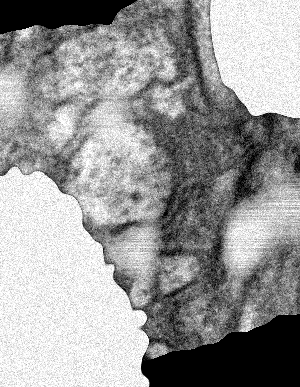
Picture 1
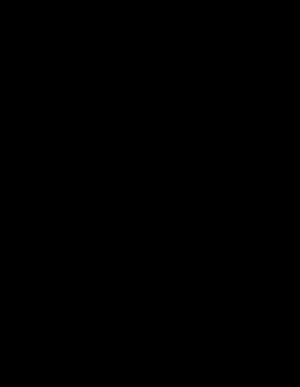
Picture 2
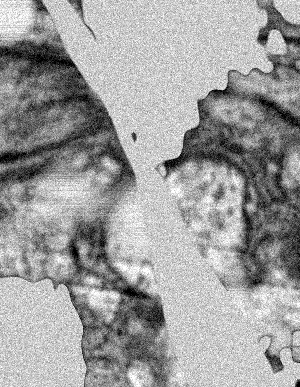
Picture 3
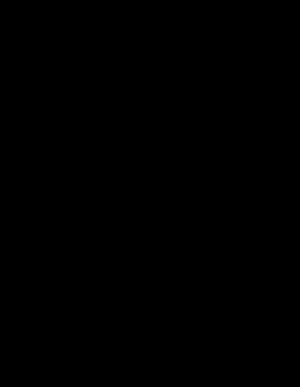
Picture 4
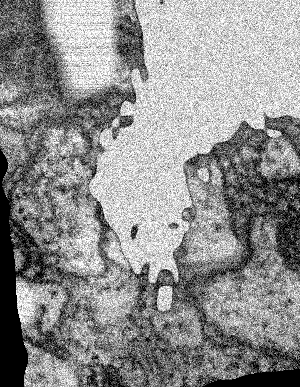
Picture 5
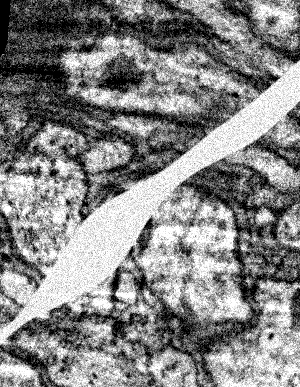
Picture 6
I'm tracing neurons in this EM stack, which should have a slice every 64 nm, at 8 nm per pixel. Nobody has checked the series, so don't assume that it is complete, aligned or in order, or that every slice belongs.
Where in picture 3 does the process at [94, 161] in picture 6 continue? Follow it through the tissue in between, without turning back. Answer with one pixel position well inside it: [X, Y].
[100, 178]

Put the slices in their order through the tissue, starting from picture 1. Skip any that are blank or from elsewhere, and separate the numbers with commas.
1, 3, 5, 6

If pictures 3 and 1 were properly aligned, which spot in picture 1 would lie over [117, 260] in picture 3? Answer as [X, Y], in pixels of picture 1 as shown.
[90, 144]

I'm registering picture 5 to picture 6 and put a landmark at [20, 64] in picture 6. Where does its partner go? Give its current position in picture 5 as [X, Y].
[5, 73]

